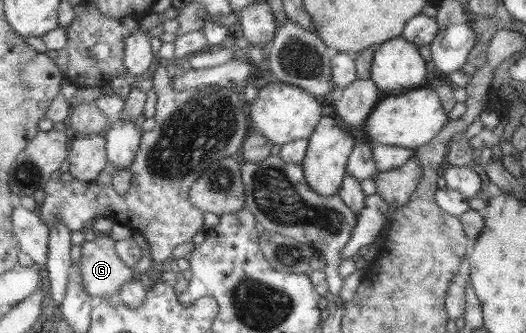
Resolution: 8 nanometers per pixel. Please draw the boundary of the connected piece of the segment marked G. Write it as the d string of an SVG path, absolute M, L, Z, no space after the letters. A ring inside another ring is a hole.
M99 234L92 241L85 241L82 244L79 269L81 285L92 298L98 300L100 298L118 298L121 289L136 275L136 272L116 253L116 242L109 234Z

